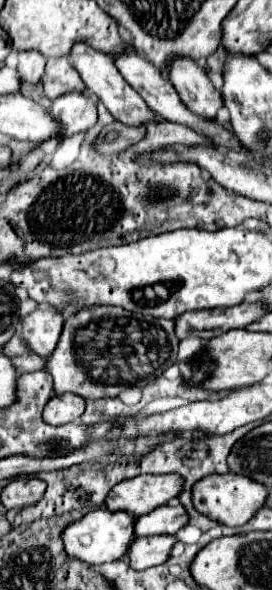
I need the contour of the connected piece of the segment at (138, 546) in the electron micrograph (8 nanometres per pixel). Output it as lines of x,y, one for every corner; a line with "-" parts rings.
165,534
163,536
137,538
131,544
125,560
135,570
145,570
145,568
151,568
151,566
159,566
169,558
169,552
175,546
175,542
177,542
175,536
165,536

